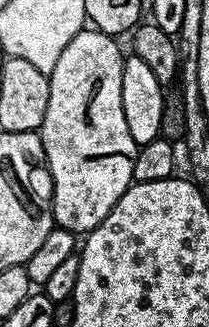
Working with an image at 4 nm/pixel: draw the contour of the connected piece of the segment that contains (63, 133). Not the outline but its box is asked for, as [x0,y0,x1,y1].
[41,28,136,236]

